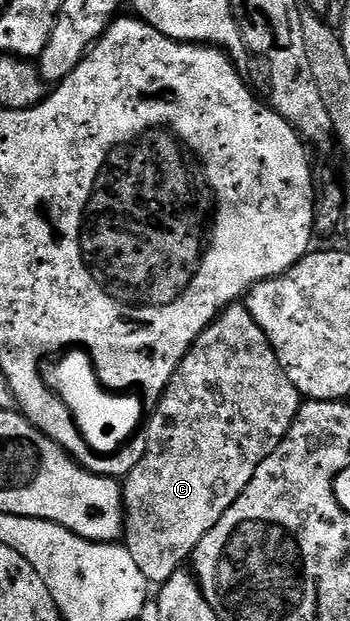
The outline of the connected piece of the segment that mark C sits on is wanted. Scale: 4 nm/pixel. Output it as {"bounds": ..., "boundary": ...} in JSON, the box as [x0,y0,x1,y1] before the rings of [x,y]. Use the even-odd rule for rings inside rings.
{"bounds":[123,304,303,583],"boundary":[[[243,304],[226,306],[213,323],[193,342],[192,348],[185,353],[183,360],[175,368],[167,388],[158,398],[157,407],[153,409],[149,416],[149,422],[145,426],[147,436],[145,437],[143,460],[139,460],[139,464],[135,464],[135,468],[131,468],[131,472],[123,479],[125,491],[123,545],[131,552],[135,564],[139,564],[139,572],[143,572],[143,576],[149,583],[166,582],[176,570],[182,569],[192,559],[193,551],[201,543],[203,536],[207,536],[207,532],[211,532],[211,528],[215,528],[215,524],[219,524],[219,520],[223,520],[227,508],[231,508],[231,504],[235,504],[235,500],[239,500],[239,496],[247,488],[247,484],[251,484],[251,476],[255,476],[255,468],[259,468],[259,464],[263,464],[263,460],[267,460],[267,456],[271,456],[271,452],[275,452],[275,448],[279,448],[279,444],[287,436],[291,424],[301,410],[302,401],[303,395],[297,391],[295,384],[291,384],[291,380],[287,380],[287,372],[283,372],[283,364],[279,364],[279,356],[275,352],[271,340],[267,340],[263,328],[255,322],[255,316],[251,316],[251,312]]]}

